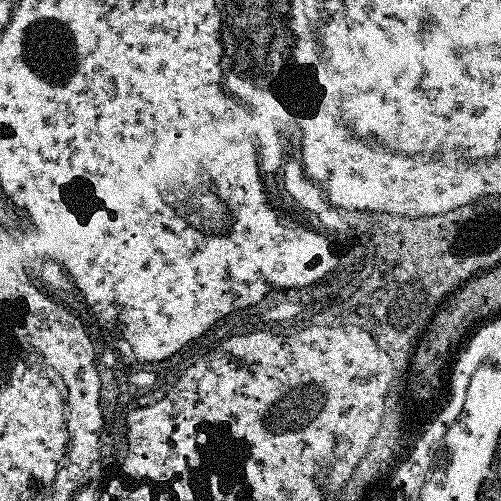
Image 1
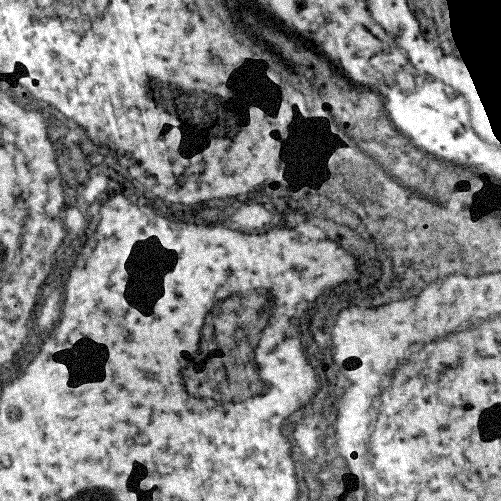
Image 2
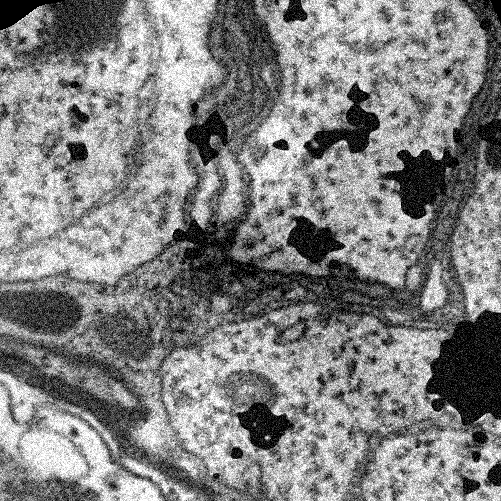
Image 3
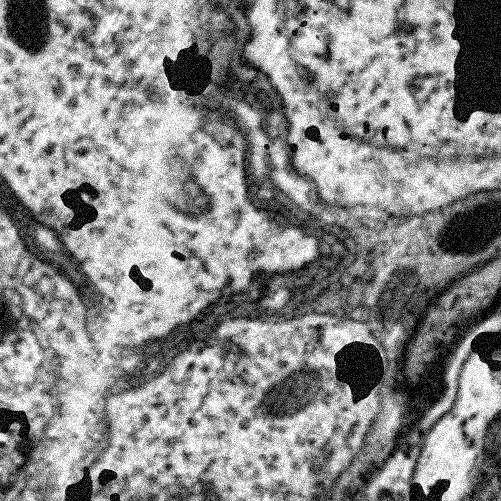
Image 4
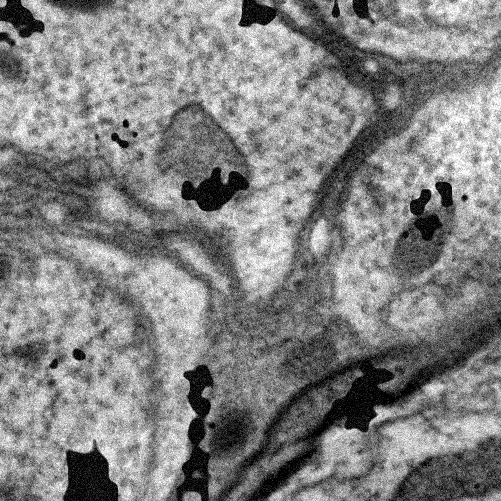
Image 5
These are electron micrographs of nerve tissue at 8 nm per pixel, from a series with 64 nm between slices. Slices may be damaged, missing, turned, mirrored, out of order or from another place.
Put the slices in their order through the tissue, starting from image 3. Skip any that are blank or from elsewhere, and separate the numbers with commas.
3, 4, 1, 5, 2

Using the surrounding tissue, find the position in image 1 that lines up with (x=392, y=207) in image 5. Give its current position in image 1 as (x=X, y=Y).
(x=250, y=386)

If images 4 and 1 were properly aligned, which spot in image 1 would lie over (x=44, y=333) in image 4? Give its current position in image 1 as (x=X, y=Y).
(x=52, y=368)

